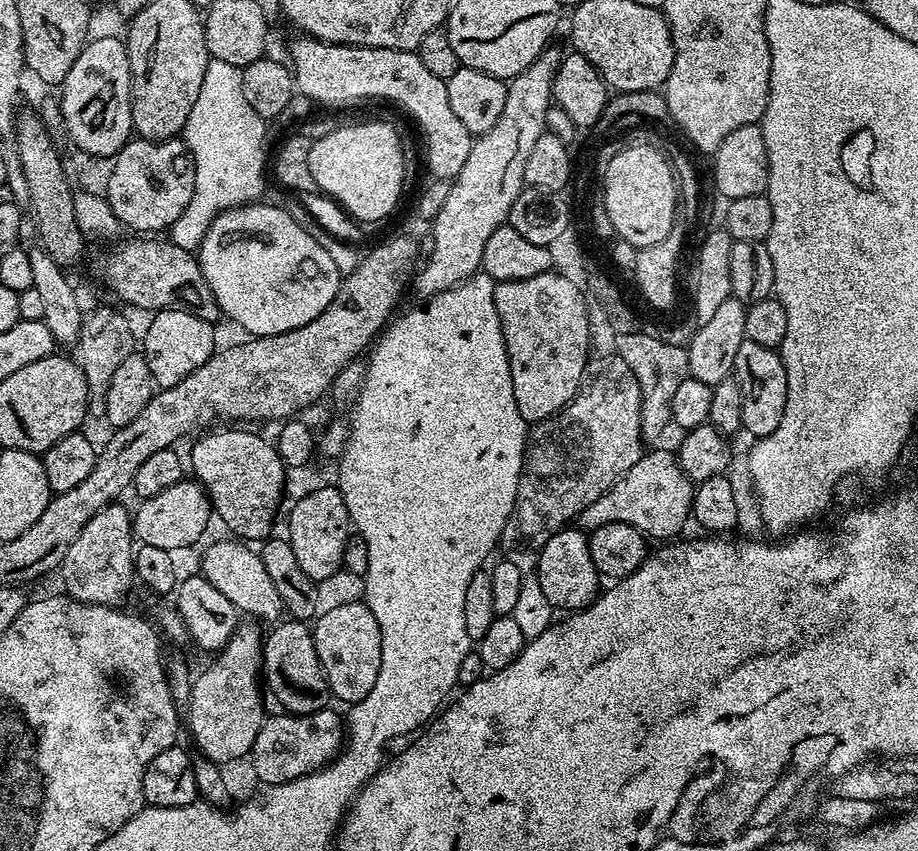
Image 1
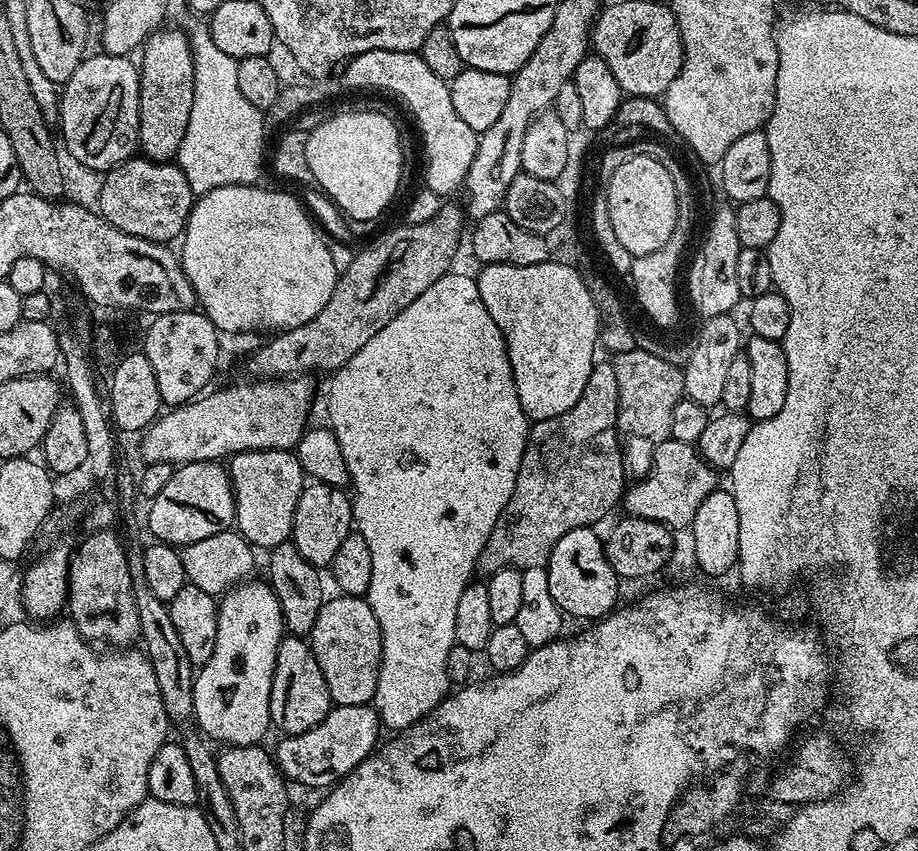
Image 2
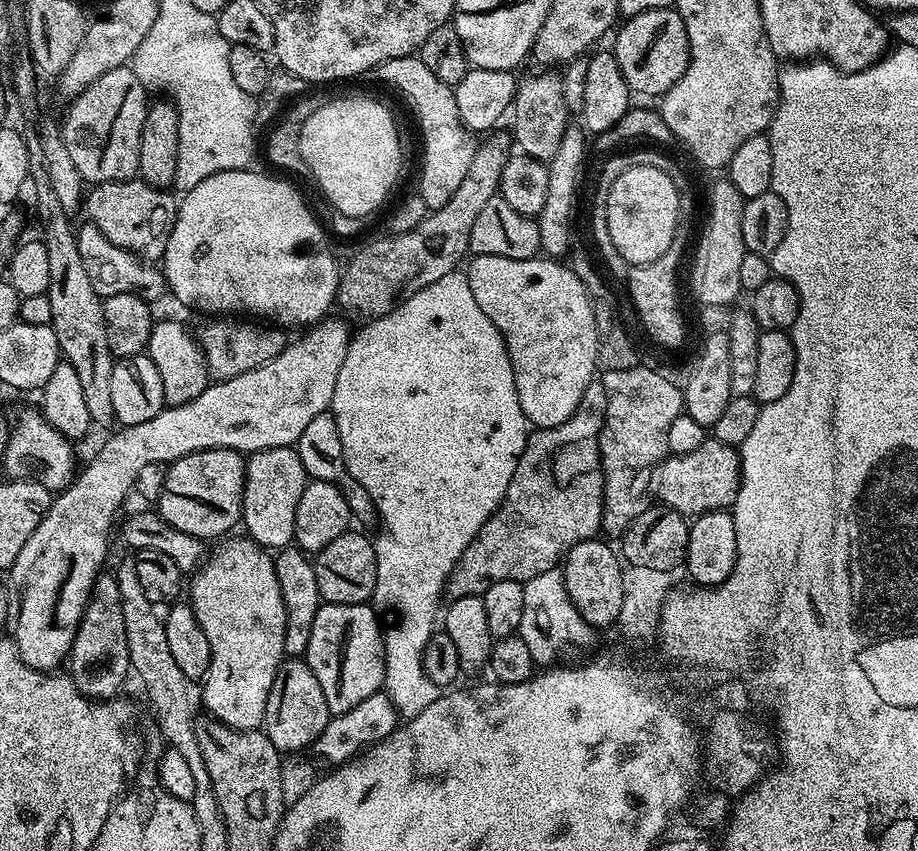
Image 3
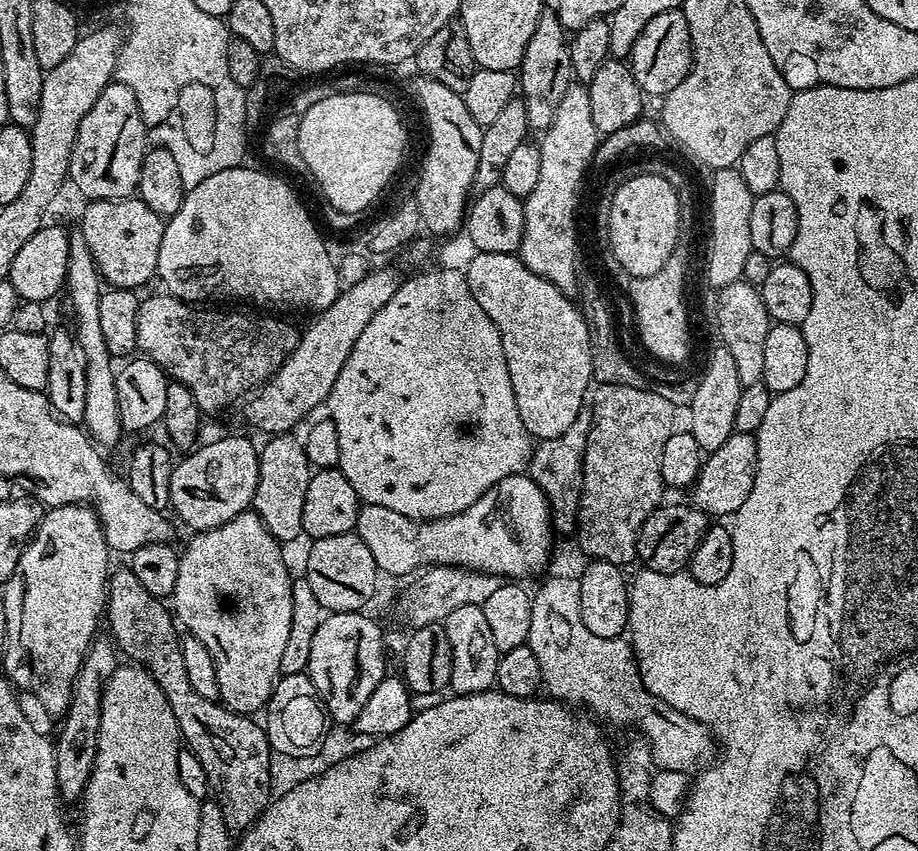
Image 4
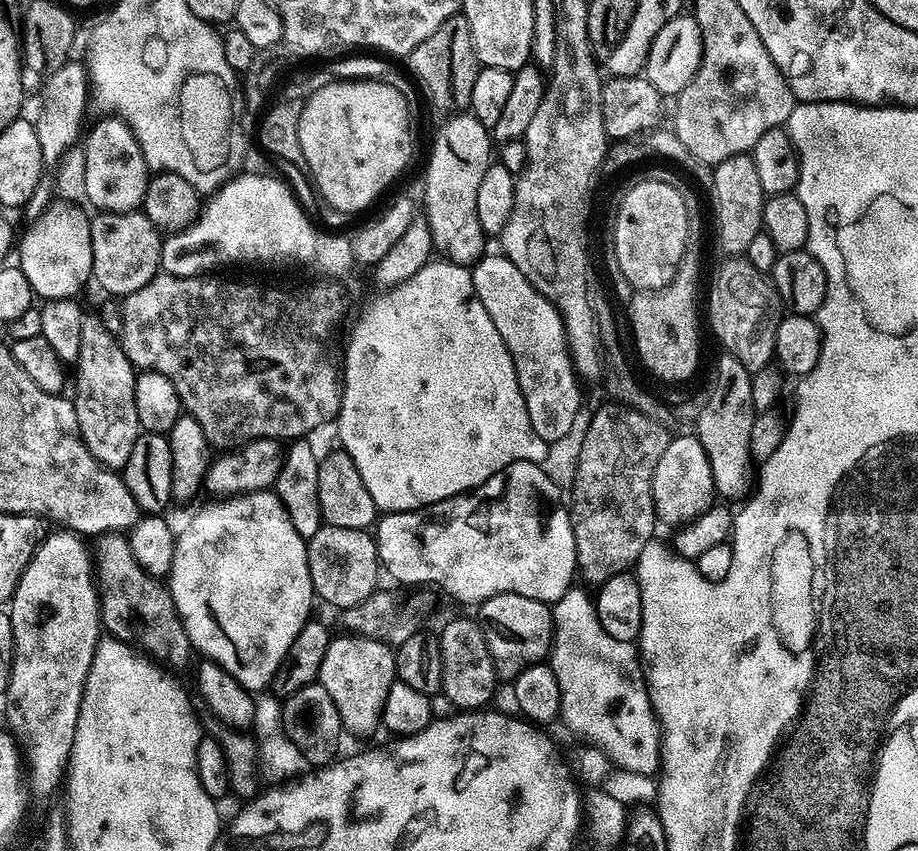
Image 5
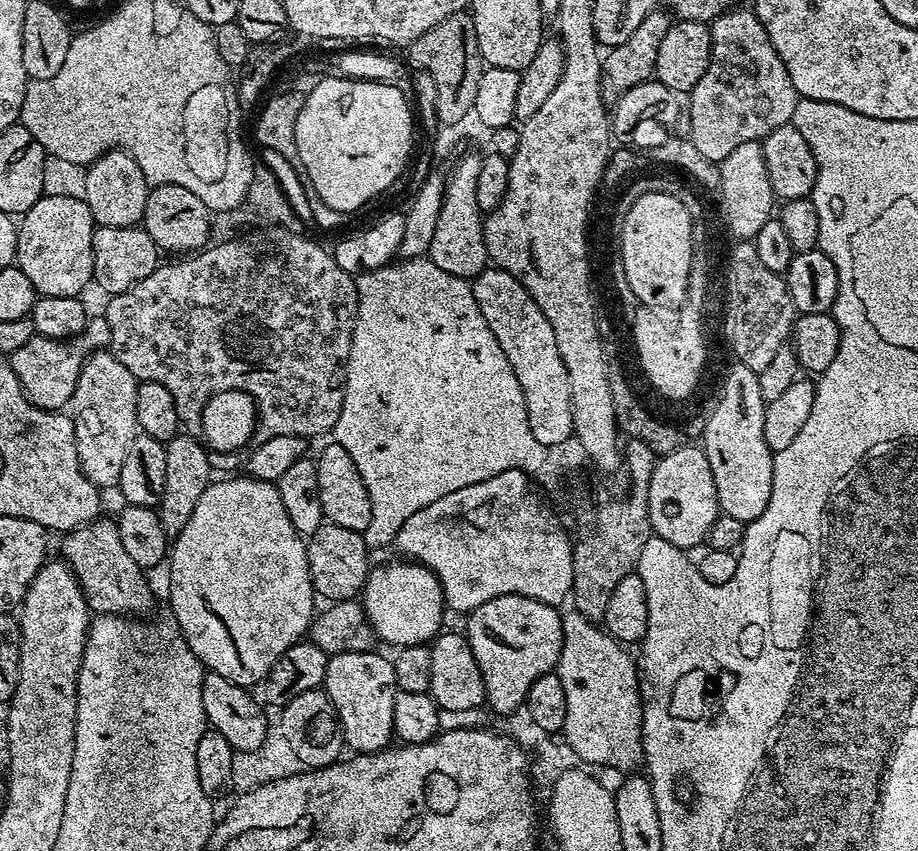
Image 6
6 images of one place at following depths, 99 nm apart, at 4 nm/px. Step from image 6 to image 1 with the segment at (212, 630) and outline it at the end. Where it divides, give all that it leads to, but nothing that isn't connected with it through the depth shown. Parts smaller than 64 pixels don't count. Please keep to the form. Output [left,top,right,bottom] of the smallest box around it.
[186,626,266,766]

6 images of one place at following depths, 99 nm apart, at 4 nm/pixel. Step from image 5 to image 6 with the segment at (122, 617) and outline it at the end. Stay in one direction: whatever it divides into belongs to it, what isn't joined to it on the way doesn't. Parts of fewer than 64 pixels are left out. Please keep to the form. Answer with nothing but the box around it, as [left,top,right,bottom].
[59,518,152,616]

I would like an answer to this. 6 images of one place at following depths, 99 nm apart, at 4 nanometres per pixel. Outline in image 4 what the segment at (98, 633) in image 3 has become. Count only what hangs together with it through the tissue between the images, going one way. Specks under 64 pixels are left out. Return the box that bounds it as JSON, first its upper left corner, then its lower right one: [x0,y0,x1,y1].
[54,638,118,801]

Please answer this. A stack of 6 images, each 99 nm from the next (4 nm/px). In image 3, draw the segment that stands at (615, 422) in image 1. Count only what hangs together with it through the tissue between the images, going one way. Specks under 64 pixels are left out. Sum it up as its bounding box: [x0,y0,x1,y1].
[446,378,606,600]

